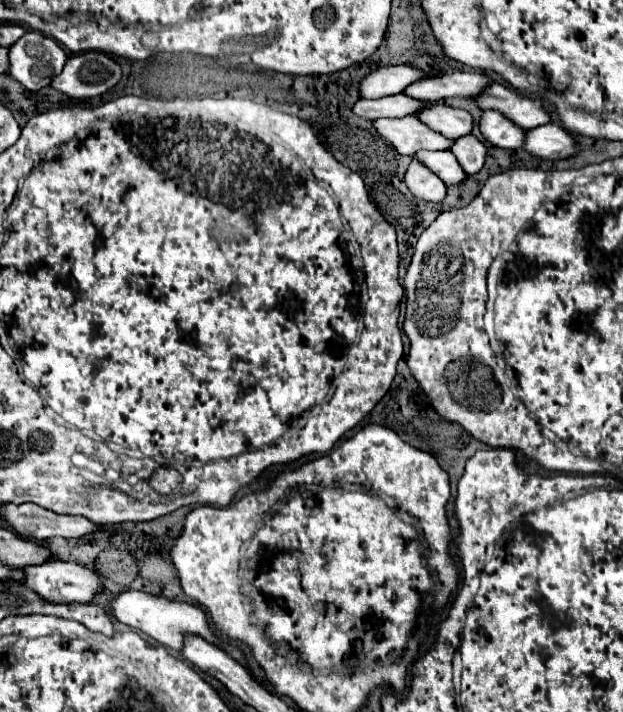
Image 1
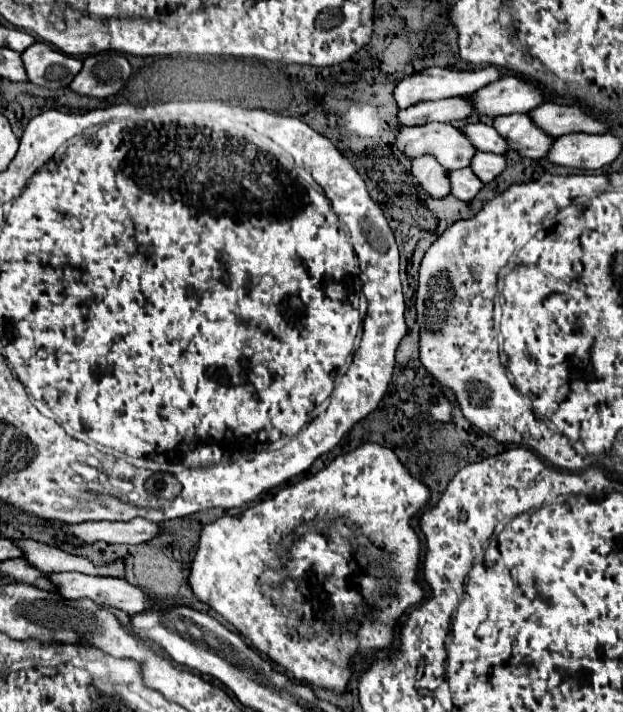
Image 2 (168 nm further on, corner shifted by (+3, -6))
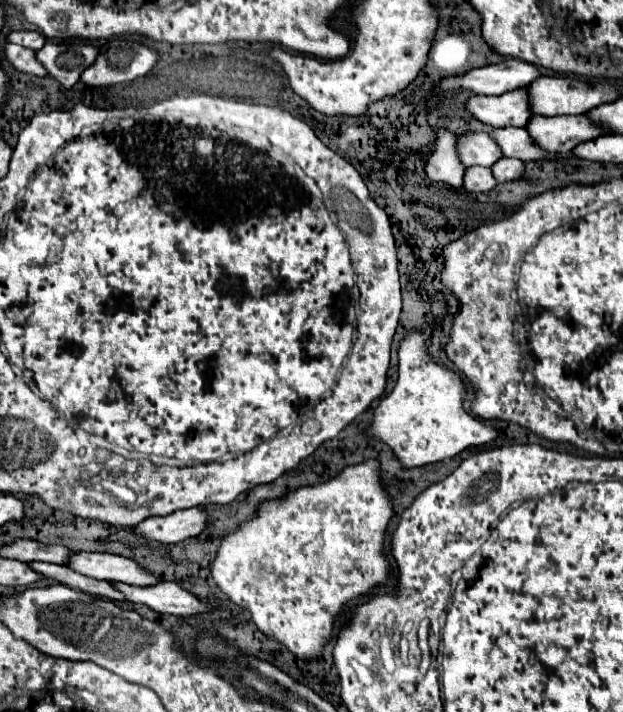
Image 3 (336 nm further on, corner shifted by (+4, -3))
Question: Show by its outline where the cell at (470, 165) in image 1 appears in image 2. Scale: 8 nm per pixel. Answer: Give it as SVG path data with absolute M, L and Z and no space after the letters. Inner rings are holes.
M479 151L475 157L473 157L473 163L471 163L471 169L475 171L475 175L483 181L483 183L489 183L493 181L495 177L499 177L505 169L505 157L503 155L493 155L493 153L483 153Z

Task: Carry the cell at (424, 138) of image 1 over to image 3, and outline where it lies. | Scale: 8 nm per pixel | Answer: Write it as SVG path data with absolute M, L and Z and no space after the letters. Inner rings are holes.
M462 132L456 136L456 152L460 156L460 162L470 166L492 166L498 158L502 158L502 152L494 138L486 132Z

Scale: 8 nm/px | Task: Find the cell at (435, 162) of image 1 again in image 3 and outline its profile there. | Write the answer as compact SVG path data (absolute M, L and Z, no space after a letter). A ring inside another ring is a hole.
M482 166L466 168L466 172L464 172L464 188L468 192L488 192L494 186L496 186L496 180L494 180L490 168L482 168Z

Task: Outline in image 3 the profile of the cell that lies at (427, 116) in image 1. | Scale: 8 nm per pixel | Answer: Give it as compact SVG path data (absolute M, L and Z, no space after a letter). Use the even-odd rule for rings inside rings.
M494 128L492 130L492 138L496 140L496 144L500 146L502 154L506 158L518 158L522 162L528 160L538 160L538 158L554 158L556 154L548 154L544 150L540 150L528 136L528 132L524 128Z

